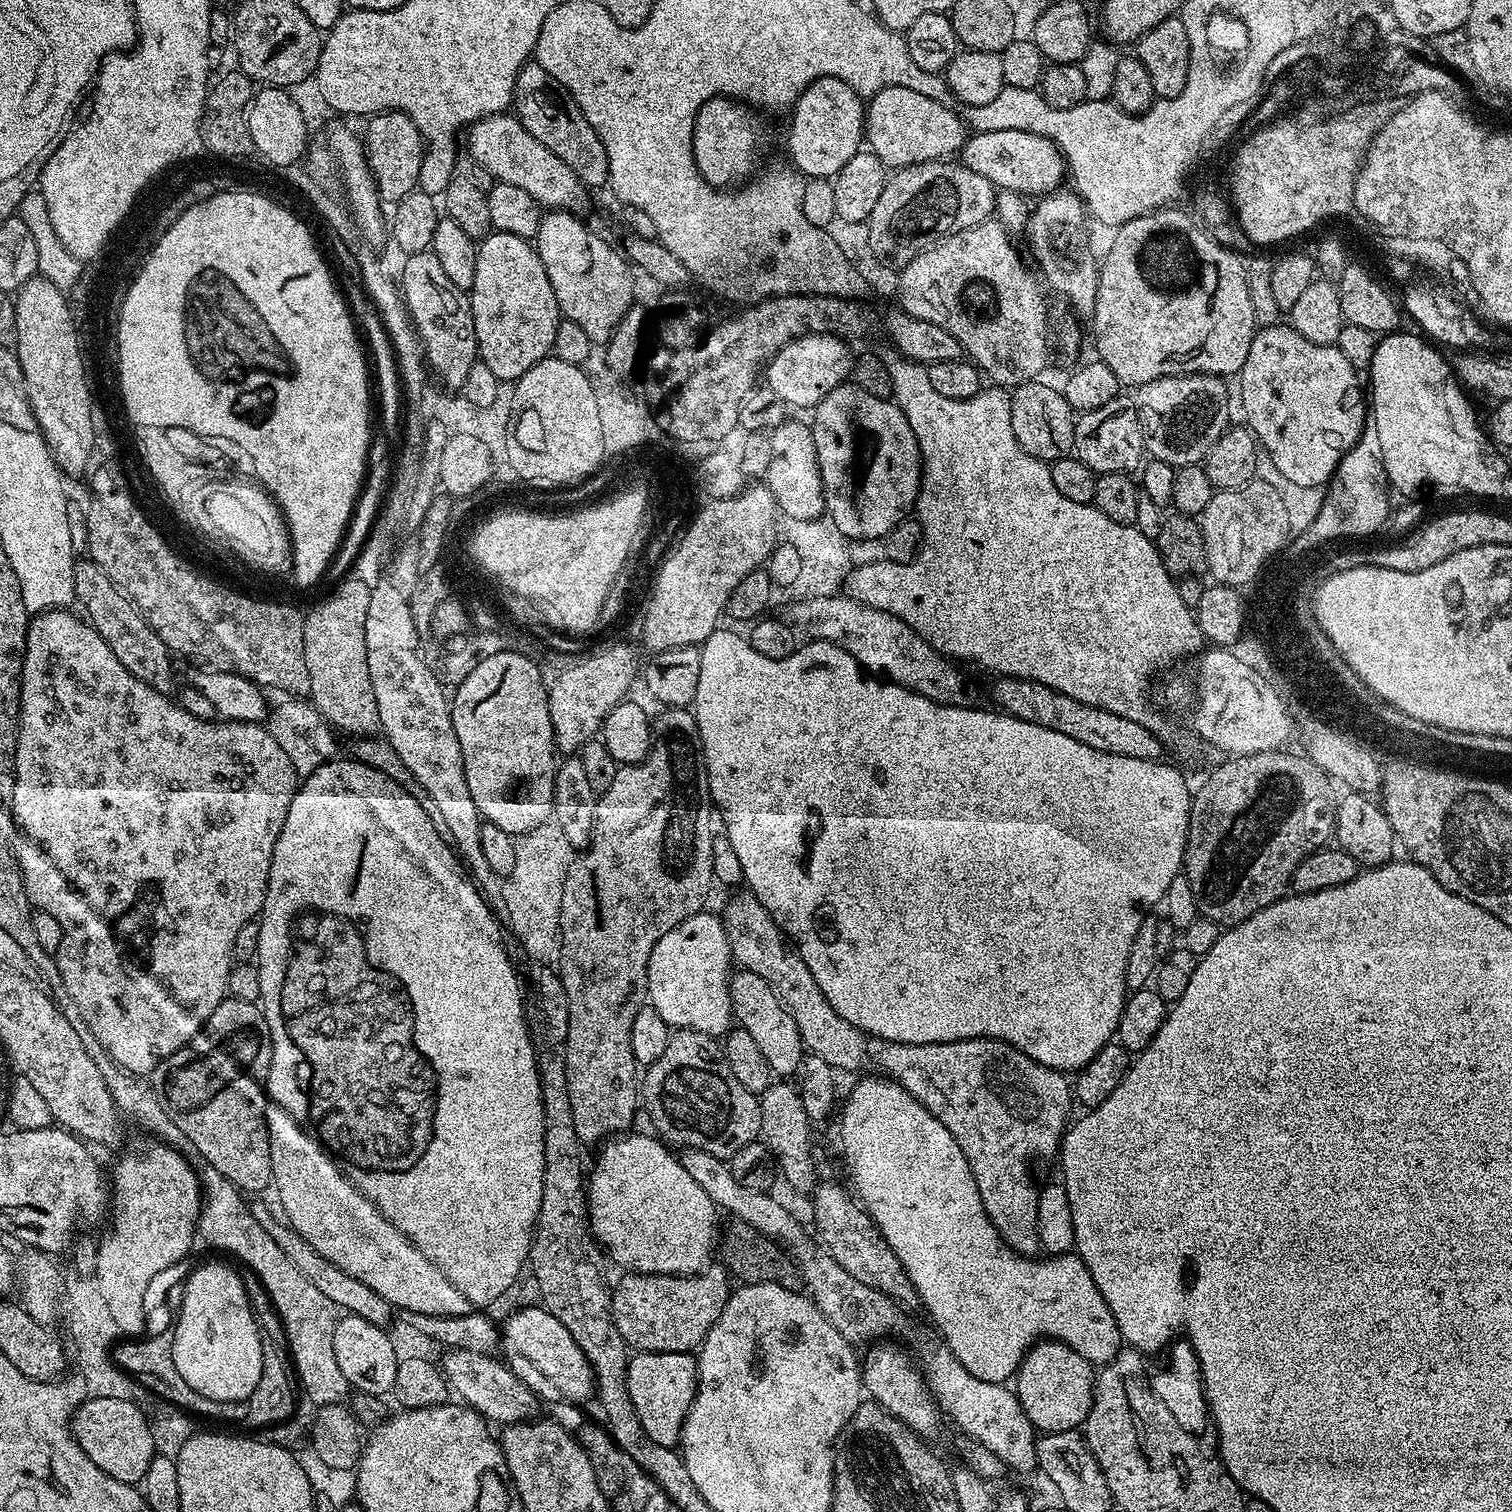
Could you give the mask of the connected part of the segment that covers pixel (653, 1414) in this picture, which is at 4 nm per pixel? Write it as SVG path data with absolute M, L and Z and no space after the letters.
M637 1351L628 1362L628 1382L630 1399L642 1430L659 1445L675 1449L696 1396L697 1357L692 1352Z

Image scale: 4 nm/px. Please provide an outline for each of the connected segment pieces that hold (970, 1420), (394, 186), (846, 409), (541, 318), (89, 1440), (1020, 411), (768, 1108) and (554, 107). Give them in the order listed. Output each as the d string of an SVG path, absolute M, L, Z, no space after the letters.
M939 1335L924 1336L916 1344L915 1359L924 1374L924 1381L932 1391L941 1413L957 1424L959 1431L965 1436L974 1438L986 1446L986 1450L998 1454L1002 1458L1005 1469L1016 1472L1036 1472L1036 1442L1038 1433L1032 1427L1030 1418L1026 1418L1026 1410L1022 1410L1020 1400L1015 1391L1007 1383L995 1384L982 1382L982 1378L974 1378L954 1358L954 1354Z
M378 112L367 117L368 125L362 131L364 157L372 171L381 201L395 202L406 194L417 191L424 161L424 135L410 122L404 112Z
M848 382L841 384L840 387L834 390L830 390L830 394L826 394L826 398L822 398L822 402L816 405L811 416L810 427L814 434L814 450L818 450L818 466L820 467L820 477L824 487L824 507L827 516L833 520L834 526L838 526L838 530L842 530L842 534L846 534L855 540L880 540L887 536L890 530L894 530L894 526L902 523L909 513L915 509L916 496L920 493L920 478L922 475L920 443L916 440L910 422L906 422L902 410L891 399L875 396Z
M491 231L483 240L479 241L476 257L478 258L478 266L474 266L474 286L470 289L470 299L472 302L472 313L474 314L474 334L476 335L476 351L478 359L486 366L490 366L490 370L502 382L515 382L522 374L526 374L526 370L530 370L530 366L534 366L545 356L553 351L552 348L556 344L556 331L562 325L562 317L560 307L554 298L554 290L550 286L550 278L546 278L546 266L542 266L542 258L536 253L535 247L529 241L518 238L518 234L506 234L505 232Z
M94 1396L85 1399L72 1416L72 1432L76 1441L82 1446L82 1450L86 1450L86 1458L90 1458L90 1462L94 1462L98 1470L102 1470L110 1478L118 1478L118 1482L123 1484L139 1485L146 1470L150 1470L150 1462L158 1455L143 1407L137 1401L135 1404L134 1401L123 1400L120 1396Z
M1039 379L1028 380L1011 389L1010 422L1014 422L1014 438L1018 438L1022 450L1034 458L1045 462L1061 460L1064 456L1073 455L1076 420L1063 391L1059 387L1051 388L1040 383Z
M773 1082L765 1092L759 1093L759 1139L772 1152L782 1180L805 1194L811 1193L818 1184L816 1164L812 1161L813 1121L808 1119L799 1091L788 1082Z
M529 62L518 74L514 115L520 119L522 126L526 126L526 130L530 130L530 134L534 134L534 138L538 138L538 142L542 142L542 146L546 146L546 150L550 150L550 154L558 154L558 158L574 170L585 188L595 190L609 183L610 162L606 158L602 138L598 138L594 126L586 122L582 110L564 89L562 82L558 82L558 78L550 78L540 64Z

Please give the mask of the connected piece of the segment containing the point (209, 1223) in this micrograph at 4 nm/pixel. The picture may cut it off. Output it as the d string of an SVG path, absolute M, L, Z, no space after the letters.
M205 1163L199 1165L198 1175L202 1187L199 1239L204 1239L220 1252L237 1256L247 1271L258 1274L274 1310L280 1316L288 1339L288 1355L297 1381L302 1384L301 1391L306 1394L305 1399L318 1408L343 1403L352 1387L339 1369L338 1357L334 1354L334 1326L338 1319L336 1305L282 1252L282 1247L254 1218L245 1193L236 1188L230 1178L218 1174L214 1166Z

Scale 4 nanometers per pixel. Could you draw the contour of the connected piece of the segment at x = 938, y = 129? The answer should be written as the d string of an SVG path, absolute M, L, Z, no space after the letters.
M906 86L878 90L867 101L864 113L867 147L892 170L955 157L970 132L963 115L948 106L943 100L926 98L926 94L918 94Z

